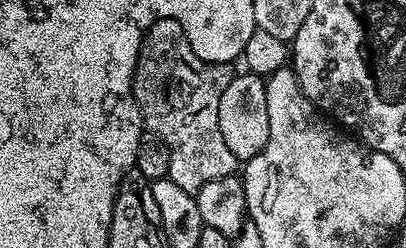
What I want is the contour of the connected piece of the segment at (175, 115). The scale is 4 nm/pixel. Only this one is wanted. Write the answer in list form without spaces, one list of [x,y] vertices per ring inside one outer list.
[[[161,17],[159,21],[154,21],[142,41],[138,65],[134,68],[133,91],[142,113],[142,124],[159,137],[155,138],[170,153],[170,181],[176,183],[176,187],[184,187],[184,191],[189,193],[197,195],[204,183],[212,183],[212,179],[224,179],[239,168],[240,162],[236,155],[228,151],[228,143],[224,143],[224,135],[220,135],[220,95],[224,95],[224,87],[228,87],[228,83],[236,76],[234,68],[233,64],[217,65],[200,59],[200,55],[192,51],[175,17]]]

